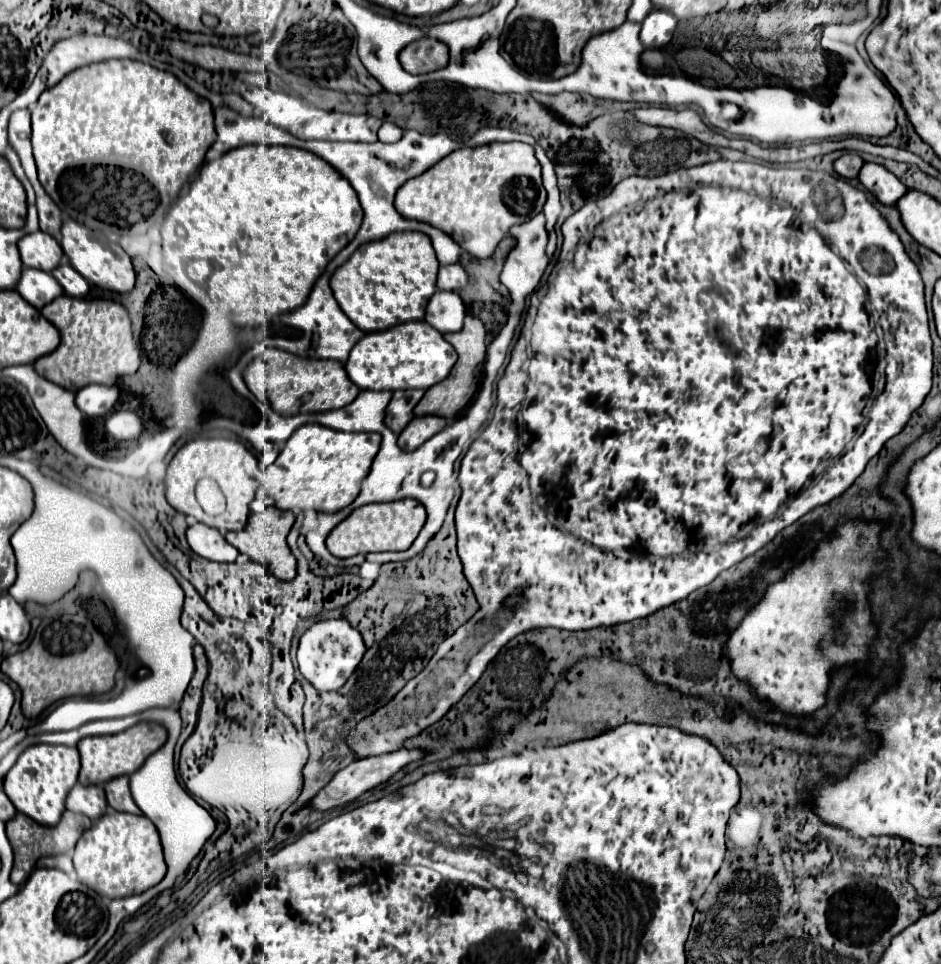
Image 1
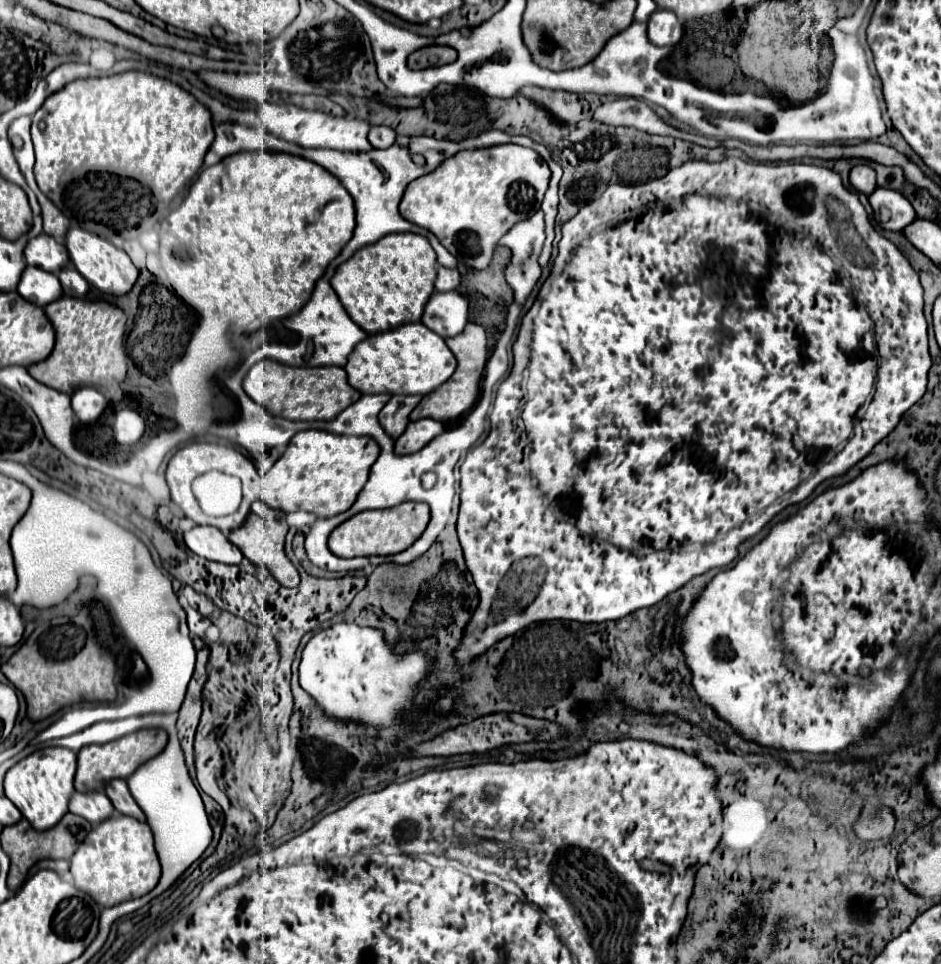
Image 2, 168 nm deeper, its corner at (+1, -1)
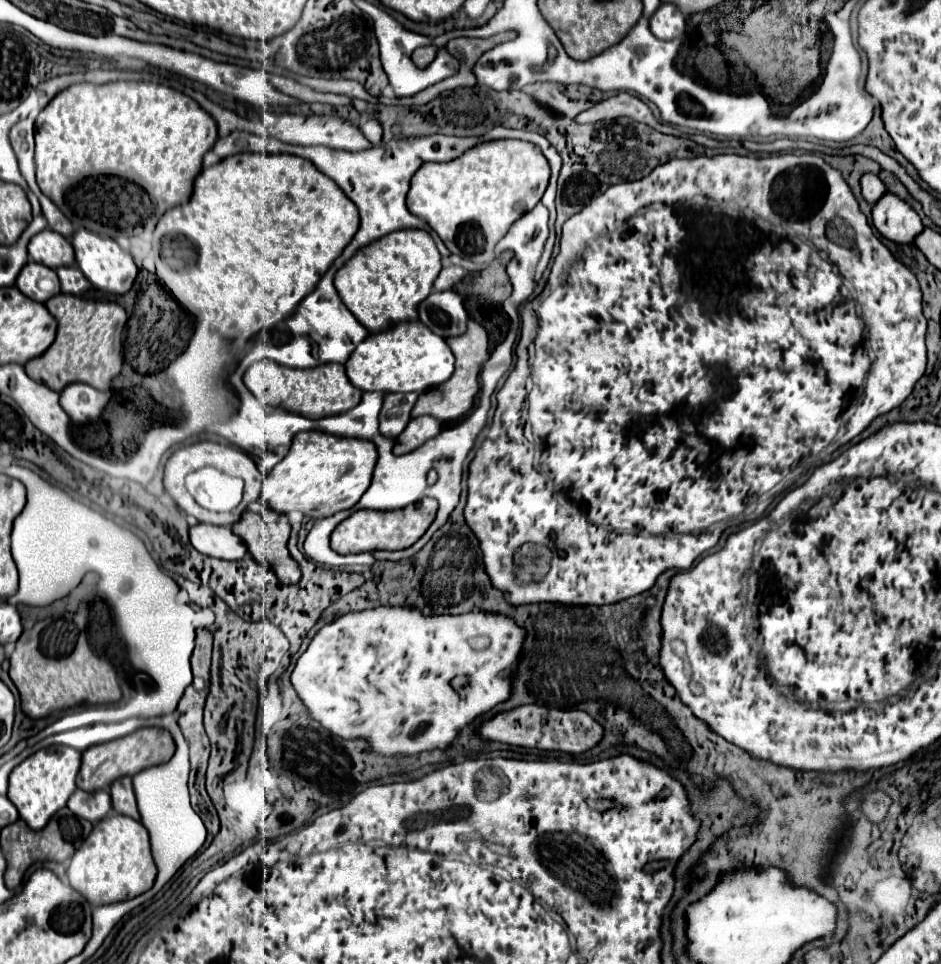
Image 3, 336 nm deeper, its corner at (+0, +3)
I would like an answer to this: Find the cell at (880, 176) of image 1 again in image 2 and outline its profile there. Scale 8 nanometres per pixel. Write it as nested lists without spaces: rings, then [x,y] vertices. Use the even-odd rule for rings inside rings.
[[[877,187],[869,195],[869,203],[873,207],[875,221],[885,231],[903,231],[903,227],[917,219],[915,209],[899,191]]]

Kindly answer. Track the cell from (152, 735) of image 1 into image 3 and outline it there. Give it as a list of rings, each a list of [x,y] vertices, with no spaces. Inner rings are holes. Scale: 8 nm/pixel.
[[[144,727],[138,729],[126,737],[108,741],[108,743],[100,743],[94,747],[88,747],[82,753],[82,767],[78,771],[78,779],[76,785],[84,791],[98,791],[98,789],[108,789],[112,785],[112,781],[116,781],[118,777],[124,775],[136,775],[138,771],[152,767],[152,765],[160,765],[166,763],[170,757],[174,755],[174,741],[172,735],[164,729],[156,729],[156,727]]]

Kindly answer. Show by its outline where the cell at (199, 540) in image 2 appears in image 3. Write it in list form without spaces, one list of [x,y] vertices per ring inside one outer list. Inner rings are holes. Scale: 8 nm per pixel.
[[[198,523],[190,527],[190,541],[200,553],[228,561],[238,561],[248,551],[240,537],[236,537],[228,527],[218,525]]]

